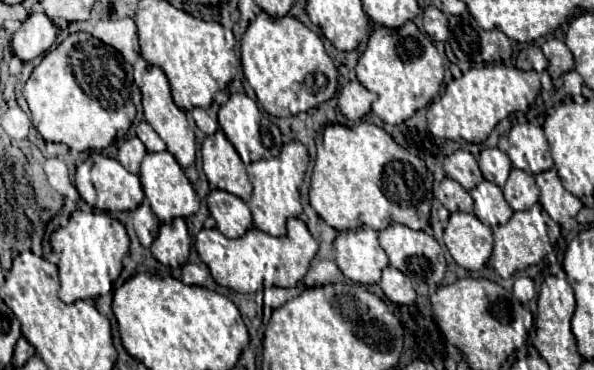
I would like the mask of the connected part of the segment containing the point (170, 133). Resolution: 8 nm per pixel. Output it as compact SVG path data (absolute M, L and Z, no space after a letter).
M138 56L136 64L134 64L134 82L138 84L140 92L142 92L142 106L144 106L144 116L146 122L156 130L156 134L160 134L160 138L166 142L166 150L176 158L176 162L182 168L190 168L196 162L196 138L194 138L194 130L188 124L186 112L180 110L170 96L170 86L168 86L168 78L166 74L158 68L148 64L142 56Z

